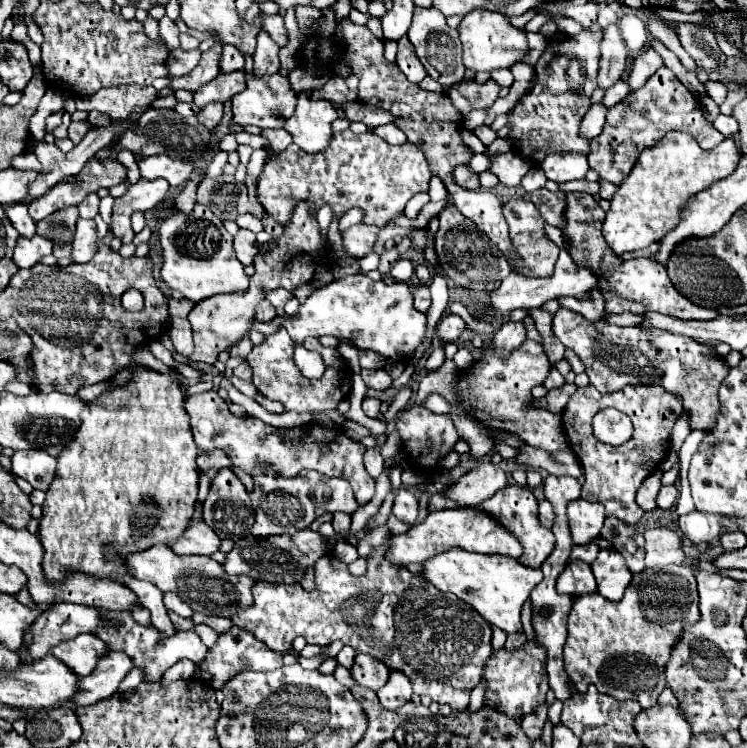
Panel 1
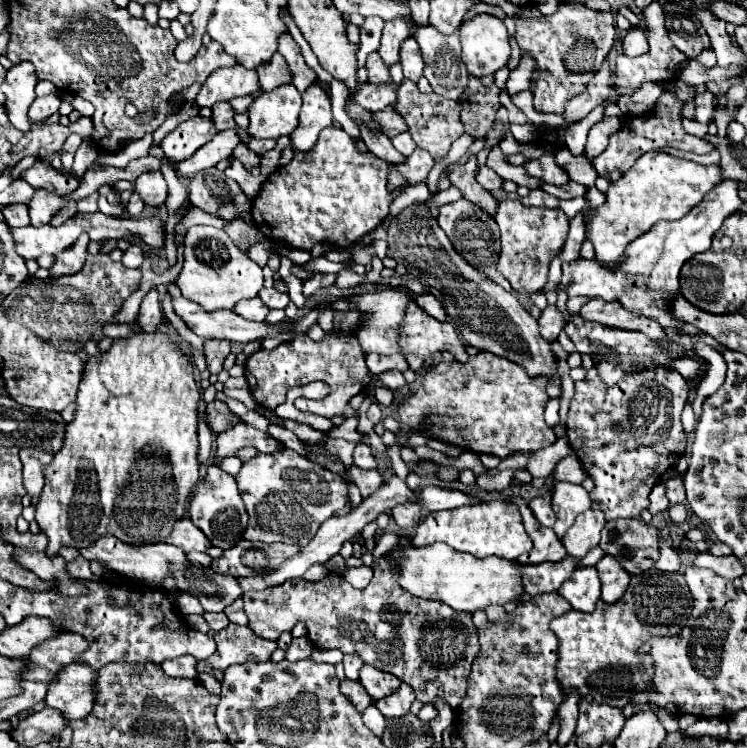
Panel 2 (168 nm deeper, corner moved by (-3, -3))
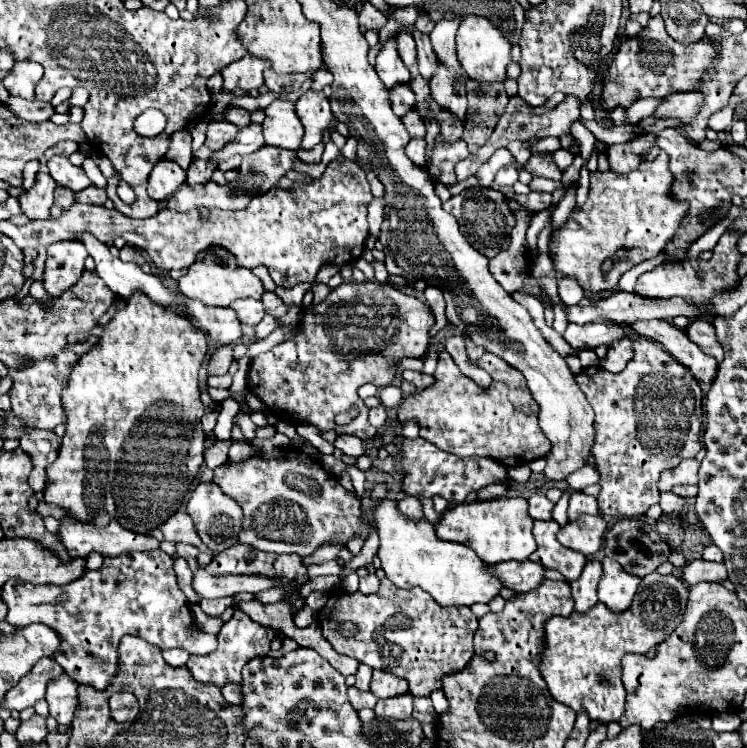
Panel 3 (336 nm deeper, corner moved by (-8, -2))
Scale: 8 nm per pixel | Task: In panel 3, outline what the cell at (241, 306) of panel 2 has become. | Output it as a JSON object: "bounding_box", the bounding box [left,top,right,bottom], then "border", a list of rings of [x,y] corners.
{"bounding_box":[230,300,266,326],"border":[[[236,300],[234,304],[230,304],[230,308],[234,308],[242,324],[248,324],[248,326],[256,326],[266,314],[260,300]]]}

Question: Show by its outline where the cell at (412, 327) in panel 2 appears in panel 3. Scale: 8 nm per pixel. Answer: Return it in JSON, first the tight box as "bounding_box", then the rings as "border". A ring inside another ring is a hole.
{"bounding_box":[248,282,436,440],"border":[[[344,282],[338,288],[330,290],[328,298],[320,306],[306,310],[300,324],[304,328],[302,334],[254,358],[254,364],[250,364],[248,370],[248,390],[286,422],[312,422],[322,432],[336,430],[338,434],[352,434],[360,440],[372,440],[378,430],[368,422],[368,408],[364,406],[356,390],[366,382],[372,382],[378,388],[388,386],[398,372],[394,366],[398,358],[422,358],[426,354],[430,344],[430,330],[436,324],[430,308],[422,300],[408,296],[392,288],[390,284],[382,286],[380,282]],[[352,408],[358,410],[354,422],[338,428],[334,424],[336,414],[350,412]]]}

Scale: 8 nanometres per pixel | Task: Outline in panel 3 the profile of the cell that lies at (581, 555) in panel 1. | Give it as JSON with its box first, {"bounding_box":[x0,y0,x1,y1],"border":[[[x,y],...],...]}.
{"bounding_box":[492,560,546,594],"border":[[[508,560],[502,564],[494,564],[492,568],[494,568],[494,576],[500,578],[500,582],[506,588],[512,588],[520,594],[538,588],[538,584],[546,580],[544,578],[546,568],[542,568],[542,564],[534,564],[532,560],[524,560],[524,562]]]}

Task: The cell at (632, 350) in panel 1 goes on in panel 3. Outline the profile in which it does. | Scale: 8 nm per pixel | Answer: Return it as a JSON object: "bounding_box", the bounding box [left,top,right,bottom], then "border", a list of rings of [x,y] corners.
{"bounding_box":[564,320,626,350],"border":[[[602,320],[602,322],[594,322],[594,324],[568,324],[566,332],[564,332],[564,340],[572,346],[572,348],[588,348],[594,350],[598,344],[606,344],[610,346],[614,340],[622,340],[626,336],[624,326]]]}

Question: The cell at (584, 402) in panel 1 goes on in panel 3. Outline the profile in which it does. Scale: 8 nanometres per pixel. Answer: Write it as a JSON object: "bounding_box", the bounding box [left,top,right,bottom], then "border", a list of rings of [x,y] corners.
{"bounding_box":[576,338,704,518],"border":[[[638,338],[634,340],[634,358],[622,372],[612,374],[604,368],[590,366],[576,376],[576,382],[596,412],[592,458],[596,460],[602,486],[598,494],[598,512],[608,518],[640,518],[652,504],[658,504],[660,472],[678,466],[686,458],[694,458],[702,448],[704,416],[698,380],[694,380],[688,368],[682,368],[682,364],[678,364],[678,360],[674,360],[674,356],[670,356],[662,346]]]}

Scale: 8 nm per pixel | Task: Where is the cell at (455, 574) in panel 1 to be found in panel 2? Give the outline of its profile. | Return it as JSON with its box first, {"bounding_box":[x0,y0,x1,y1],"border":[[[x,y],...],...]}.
{"bounding_box":[385,535,521,613],"border":[[[399,535],[397,545],[399,551],[385,553],[385,559],[399,567],[399,585],[421,599],[443,601],[455,611],[473,613],[487,605],[505,605],[521,595],[521,577],[517,577],[521,565],[515,561],[501,561],[499,557],[475,559],[469,553],[449,549],[445,543],[415,547],[409,535]]]}

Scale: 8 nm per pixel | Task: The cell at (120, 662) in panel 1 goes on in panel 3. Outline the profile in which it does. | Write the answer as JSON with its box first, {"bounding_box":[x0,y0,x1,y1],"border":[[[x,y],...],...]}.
{"bounding_box":[46,674,80,726],"border":[[[66,674],[50,680],[48,690],[46,690],[46,702],[50,706],[50,716],[58,724],[70,726],[74,712],[78,710],[78,704],[80,704],[78,682],[70,680],[70,676]]]}

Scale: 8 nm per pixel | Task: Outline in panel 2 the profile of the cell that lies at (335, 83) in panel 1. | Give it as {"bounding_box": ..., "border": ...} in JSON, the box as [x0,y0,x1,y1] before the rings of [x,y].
{"bounding_box":[352,65,403,111],"border":[[[393,65],[391,81],[383,85],[364,84],[357,92],[353,93],[352,101],[361,101],[369,111],[383,111],[397,101],[397,87],[403,83],[401,65]]]}

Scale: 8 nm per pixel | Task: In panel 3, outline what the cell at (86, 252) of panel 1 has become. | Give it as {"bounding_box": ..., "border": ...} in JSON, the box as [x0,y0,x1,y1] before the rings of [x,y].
{"bounding_box":[44,240,88,298],"border":[[[66,240],[52,244],[48,248],[44,268],[44,288],[52,298],[60,296],[64,290],[68,290],[80,280],[86,256],[88,256],[86,246],[80,240]]]}

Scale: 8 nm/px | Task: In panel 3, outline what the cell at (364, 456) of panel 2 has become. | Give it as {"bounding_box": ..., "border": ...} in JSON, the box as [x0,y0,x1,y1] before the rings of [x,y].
{"bounding_box":[334,436,366,458],"border":[[[338,436],[336,442],[334,442],[336,448],[340,448],[346,456],[352,456],[352,458],[360,458],[366,454],[366,448],[364,448],[364,442],[358,440],[356,436]]]}

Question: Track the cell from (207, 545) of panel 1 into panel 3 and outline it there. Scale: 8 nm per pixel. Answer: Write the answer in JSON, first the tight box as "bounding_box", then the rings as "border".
{"bounding_box":[150,512,211,552],"border":[[[176,512],[174,516],[170,516],[170,520],[166,520],[166,524],[154,528],[154,532],[150,532],[156,540],[168,540],[168,542],[176,542],[176,544],[192,544],[199,551],[211,552],[209,548],[200,540],[194,522],[190,520],[190,516],[186,512]]]}

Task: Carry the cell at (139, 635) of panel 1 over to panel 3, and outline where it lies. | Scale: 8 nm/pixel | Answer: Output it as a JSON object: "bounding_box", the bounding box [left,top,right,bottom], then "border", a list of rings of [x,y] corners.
{"bounding_box":[2,550,218,690],"border":[[[162,550],[152,552],[128,552],[118,558],[104,558],[100,570],[86,570],[78,580],[62,586],[34,586],[24,580],[8,580],[2,586],[2,602],[8,606],[6,620],[12,626],[24,626],[20,622],[30,624],[46,624],[54,628],[64,638],[64,656],[54,656],[54,660],[64,668],[68,676],[72,676],[78,684],[90,684],[96,690],[104,690],[110,678],[116,672],[118,662],[118,644],[124,634],[138,636],[162,650],[166,648],[184,648],[190,654],[210,654],[218,648],[218,640],[212,634],[202,632],[190,612],[190,604],[178,588],[176,574],[172,568],[172,558]]]}

